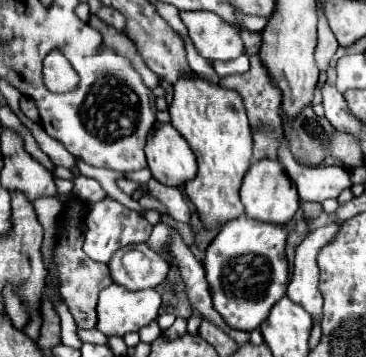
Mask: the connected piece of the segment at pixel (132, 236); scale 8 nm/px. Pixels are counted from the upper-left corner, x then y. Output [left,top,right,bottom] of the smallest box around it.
[85,195,151,263]

